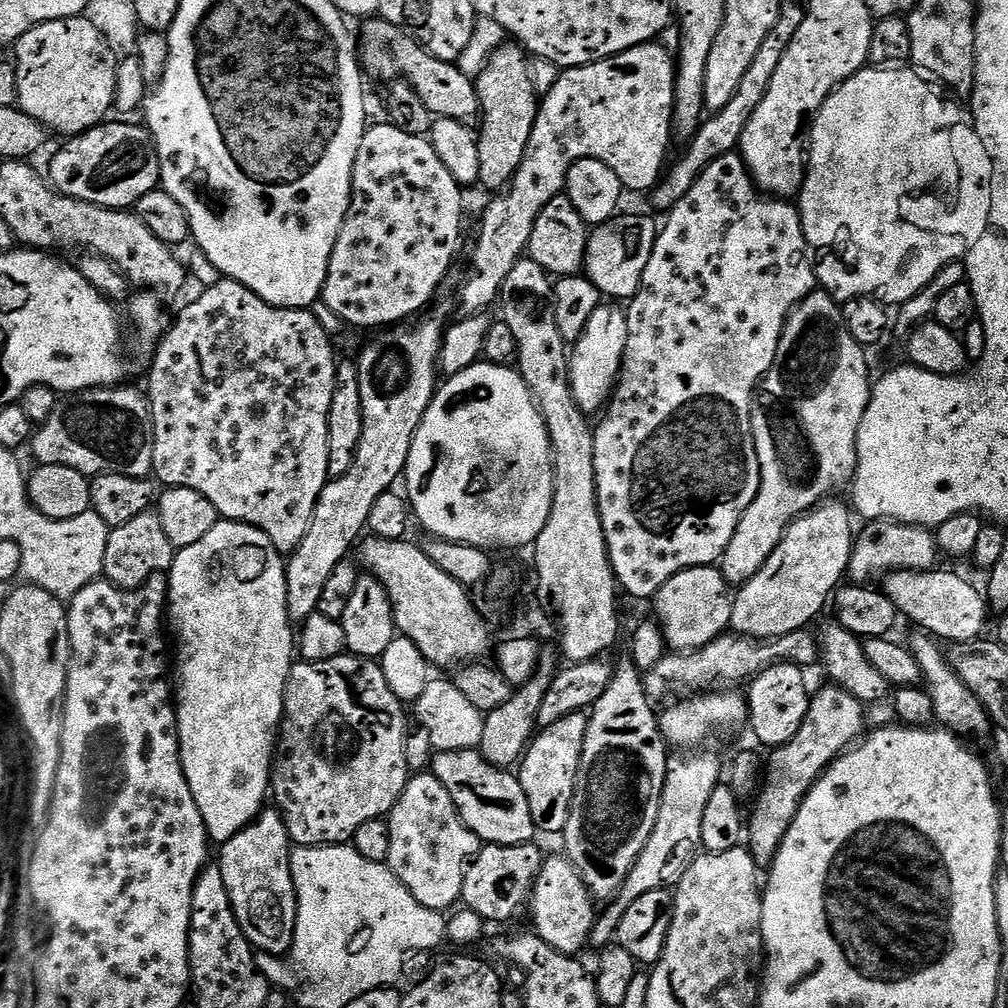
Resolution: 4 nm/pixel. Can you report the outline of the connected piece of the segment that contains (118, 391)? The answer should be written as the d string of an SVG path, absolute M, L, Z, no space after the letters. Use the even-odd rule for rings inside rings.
M105 386L103 388L88 388L85 392L73 392L64 394L59 397L54 406L54 410L50 414L50 418L46 418L44 424L39 425L35 429L34 435L30 441L30 449L36 455L35 463L41 464L57 464L58 466L73 467L86 477L94 477L103 472L117 472L118 474L126 474L127 476L147 477L152 472L152 463L154 462L154 426L152 425L152 407L148 404L147 395L143 391L140 392L136 388L128 388L129 386Z

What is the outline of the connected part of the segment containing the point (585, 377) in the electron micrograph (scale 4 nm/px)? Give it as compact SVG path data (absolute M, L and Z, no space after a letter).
M604 302L598 310L594 310L590 322L586 322L582 334L571 345L568 373L572 379L572 393L585 414L599 413L607 405L616 379L620 376L627 337L628 318L625 309Z

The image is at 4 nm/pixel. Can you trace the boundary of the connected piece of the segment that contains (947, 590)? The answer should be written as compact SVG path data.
M929 570L926 572L889 572L883 577L882 591L888 595L890 602L894 602L897 613L901 617L909 616L919 629L935 636L941 642L963 642L983 637L984 623L990 617L990 608L986 603L986 596L968 580L963 580L956 572L940 572Z

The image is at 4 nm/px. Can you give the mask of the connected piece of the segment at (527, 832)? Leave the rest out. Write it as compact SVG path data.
M475 748L437 751L430 771L446 790L450 790L450 798L454 798L462 822L466 822L484 844L518 846L537 839L538 829L530 814L530 802L526 802L526 790L522 790L522 782L515 771L492 764Z

